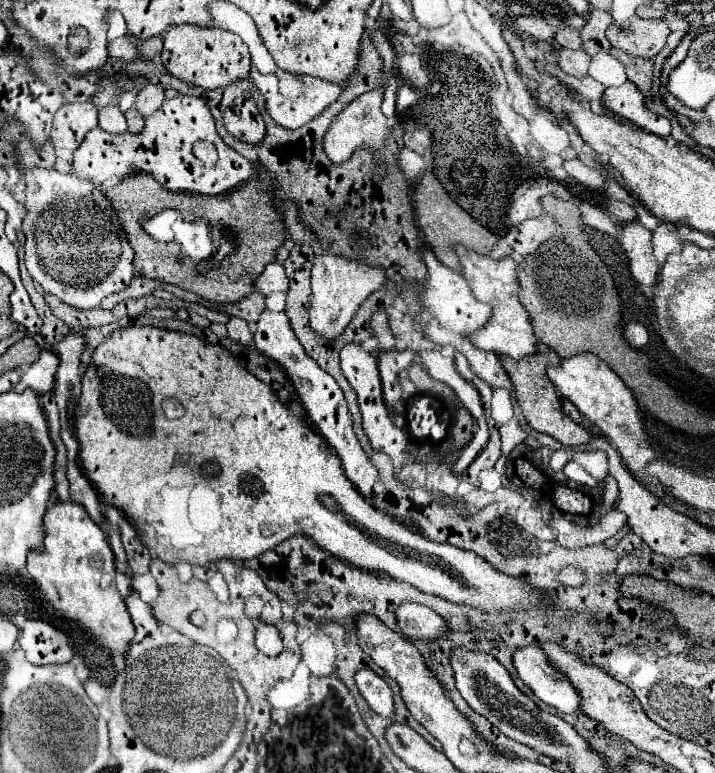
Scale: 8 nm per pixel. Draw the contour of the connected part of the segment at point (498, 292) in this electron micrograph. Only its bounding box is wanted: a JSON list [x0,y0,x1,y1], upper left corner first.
[455,245,537,361]

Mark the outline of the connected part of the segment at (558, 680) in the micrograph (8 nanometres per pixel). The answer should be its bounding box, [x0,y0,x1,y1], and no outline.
[513,645,579,713]

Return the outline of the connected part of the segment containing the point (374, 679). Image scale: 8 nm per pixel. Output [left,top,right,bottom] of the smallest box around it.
[355,669,393,717]

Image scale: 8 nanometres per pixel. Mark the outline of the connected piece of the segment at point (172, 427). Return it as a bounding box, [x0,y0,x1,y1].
[75,325,543,613]

